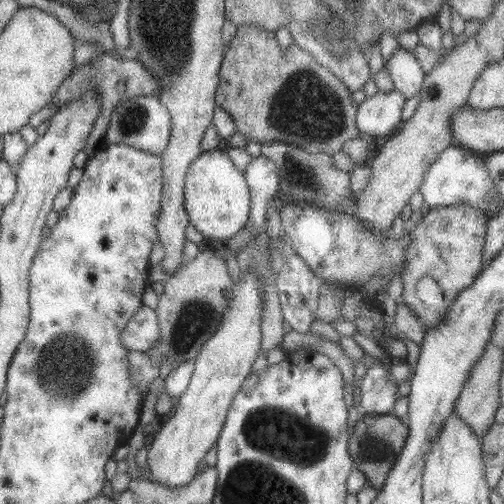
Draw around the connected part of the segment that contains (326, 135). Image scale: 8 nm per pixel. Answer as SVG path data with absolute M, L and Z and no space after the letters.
M239 26L236 28L230 44L228 44L226 50L224 50L217 76L218 82L217 90L215 90L214 94L214 104L231 118L231 123L235 126L235 133L241 134L243 138L247 138L247 141L259 142L261 145L269 142L285 143L291 145L293 148L303 149L305 152L323 152L331 156L341 149L345 140L351 140L357 136L361 136L359 130L355 128L354 119L357 105L351 101L351 92L337 80L336 76L333 76L326 68L319 65L311 55L301 50L301 48L298 48L295 44L291 43L287 48L281 50L274 34L266 32L263 28L258 28L258 26Z

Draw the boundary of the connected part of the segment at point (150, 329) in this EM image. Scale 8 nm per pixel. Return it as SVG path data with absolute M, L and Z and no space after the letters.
M141 305L121 330L121 346L125 346L129 351L145 352L153 345L157 345L157 341L159 341L157 316L153 309Z

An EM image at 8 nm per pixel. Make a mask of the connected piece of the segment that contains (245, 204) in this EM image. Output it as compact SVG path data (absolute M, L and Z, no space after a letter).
M214 148L199 153L189 164L183 180L183 207L189 224L204 238L227 240L244 228L249 212L249 193L243 172L227 157L226 150Z

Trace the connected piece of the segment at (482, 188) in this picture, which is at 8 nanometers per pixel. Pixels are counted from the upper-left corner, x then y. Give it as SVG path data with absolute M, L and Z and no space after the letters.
M452 145L445 147L439 152L437 158L427 166L423 180L417 188L417 191L421 193L423 203L430 209L467 204L467 206L481 210L485 215L487 206L493 200L496 190L489 173L487 173L483 157L484 155L470 152L463 147Z

